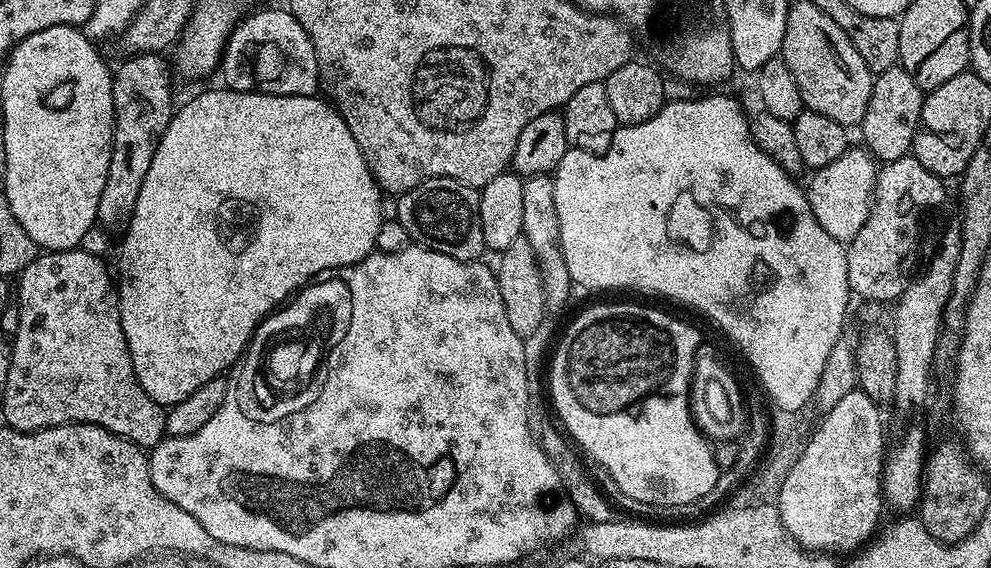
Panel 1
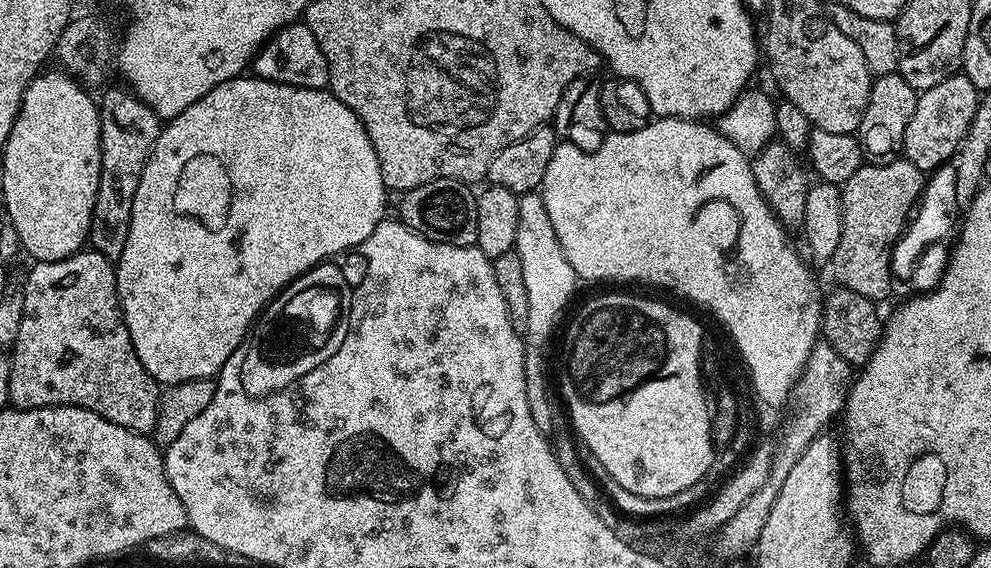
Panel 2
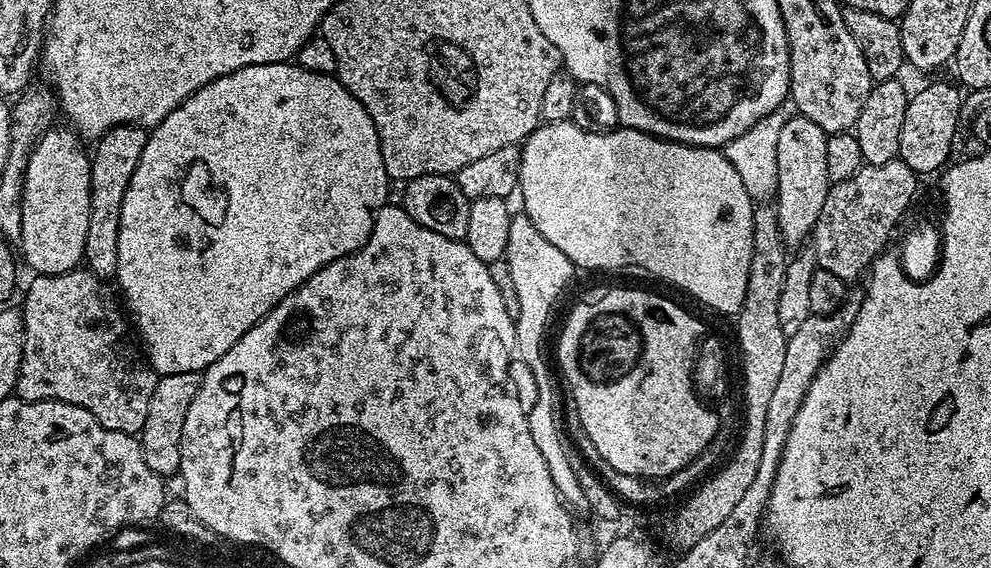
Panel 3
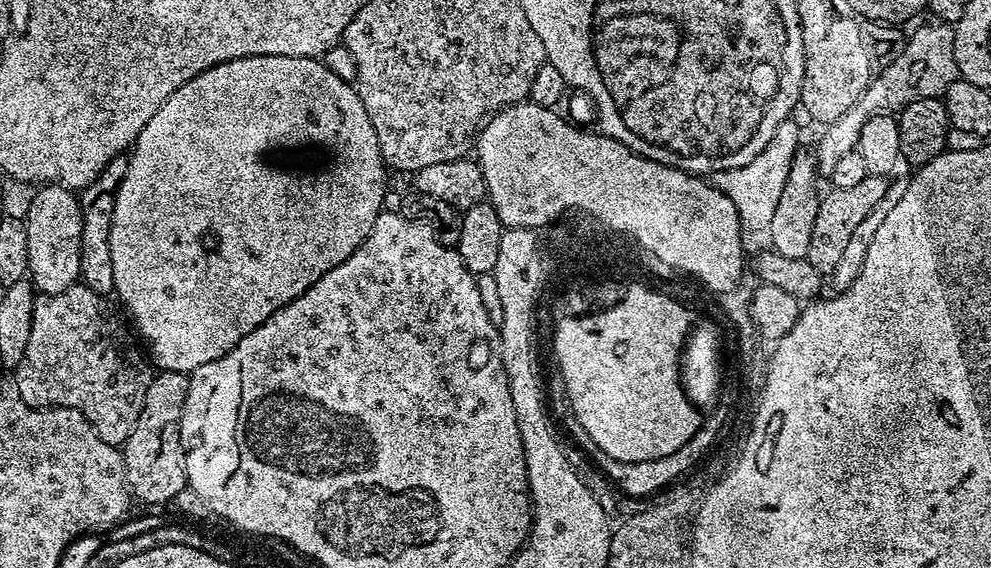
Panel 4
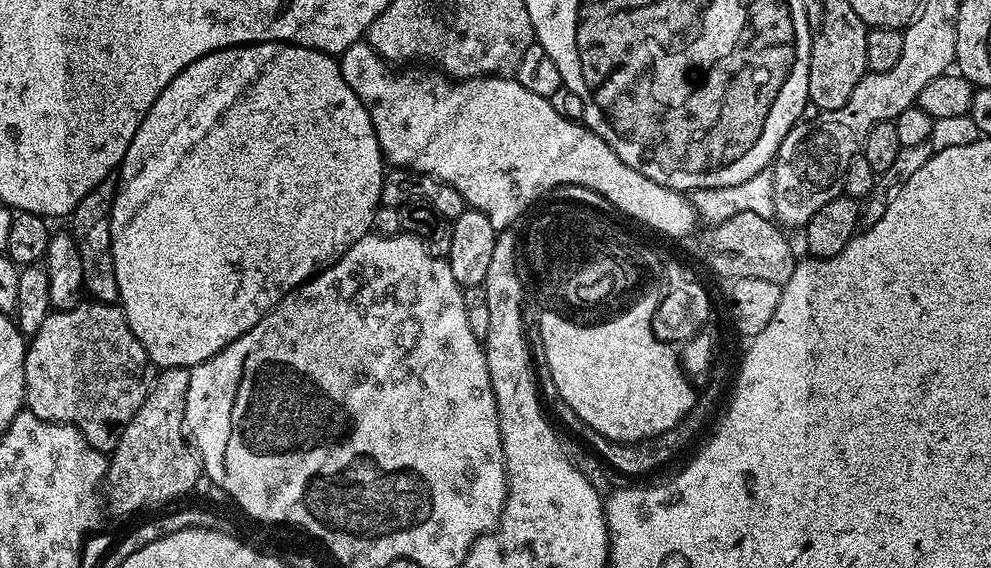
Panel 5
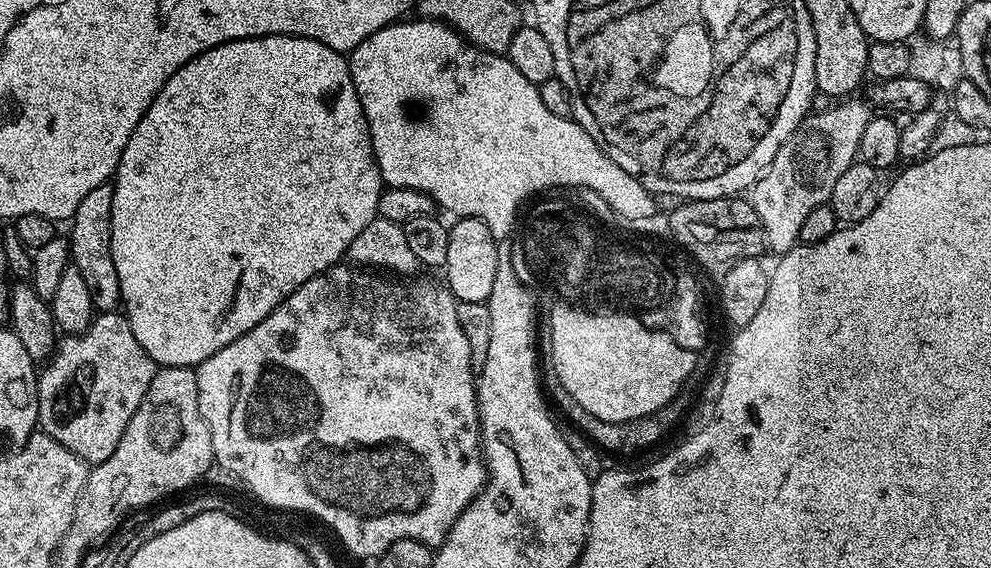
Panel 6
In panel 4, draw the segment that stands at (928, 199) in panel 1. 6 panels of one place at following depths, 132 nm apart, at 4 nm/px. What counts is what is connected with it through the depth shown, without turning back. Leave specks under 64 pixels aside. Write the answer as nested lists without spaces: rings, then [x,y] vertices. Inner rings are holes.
[[[868,175],[866,178],[862,178],[862,182],[857,182],[854,186],[829,187],[828,193],[825,191],[819,197],[817,217],[814,218],[807,257],[811,264],[818,266],[820,273],[829,274],[834,270],[841,255],[845,253],[845,247],[850,237],[853,236],[853,231],[857,229],[857,225],[874,207],[885,203],[884,195],[888,192],[888,183],[890,180],[887,176]]]

